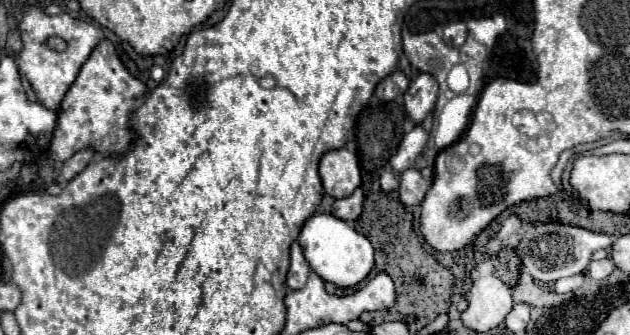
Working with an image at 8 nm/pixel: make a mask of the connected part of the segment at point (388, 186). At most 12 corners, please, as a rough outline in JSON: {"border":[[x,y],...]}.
{"border":[[393,170],[381,174],[381,190],[391,192],[399,188],[399,174]]}

